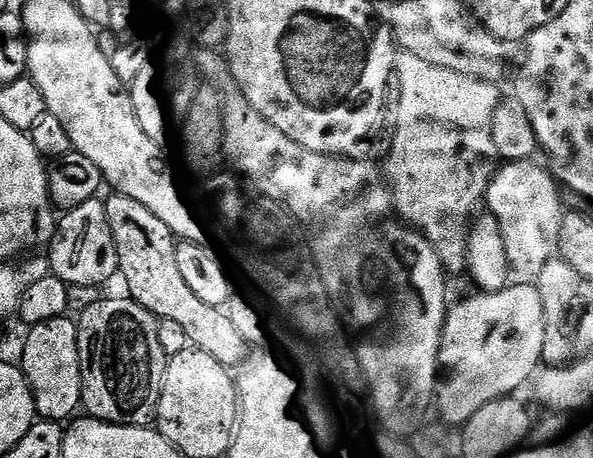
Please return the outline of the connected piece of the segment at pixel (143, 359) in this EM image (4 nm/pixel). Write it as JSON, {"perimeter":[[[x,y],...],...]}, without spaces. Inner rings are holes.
{"perimeter":[[[124,297],[109,298],[106,302],[93,302],[81,314],[81,319],[76,319],[77,328],[77,364],[81,375],[81,405],[80,409],[84,411],[88,417],[97,418],[101,422],[110,422],[111,424],[119,424],[120,426],[130,425],[134,421],[133,418],[145,406],[145,401],[149,398],[149,365],[151,359],[149,357],[149,349],[147,348],[147,340],[145,333],[141,330],[141,324],[138,315],[133,315],[130,303]]]}

